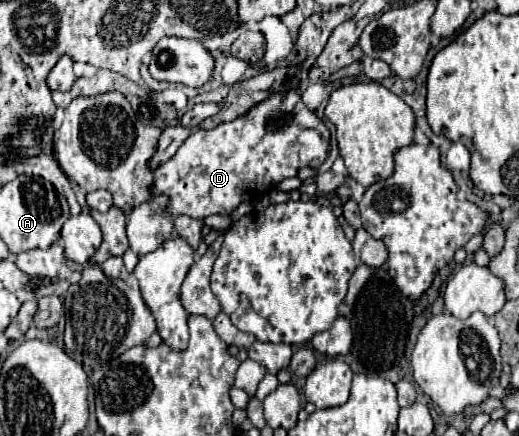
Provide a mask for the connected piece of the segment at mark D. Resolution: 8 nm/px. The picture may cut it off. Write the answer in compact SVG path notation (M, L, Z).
M288 91L284 95L272 95L266 101L252 107L246 115L230 121L220 123L214 129L196 129L192 135L182 143L182 147L176 151L176 155L160 165L154 171L154 193L166 193L170 197L168 213L172 217L178 215L190 215L204 219L208 215L220 213L228 215L232 213L242 201L256 201L258 197L266 195L268 189L276 187L286 177L296 177L300 167L320 167L328 155L330 145L330 131L328 127L314 115L314 111L306 109L306 105L300 99L298 91Z

